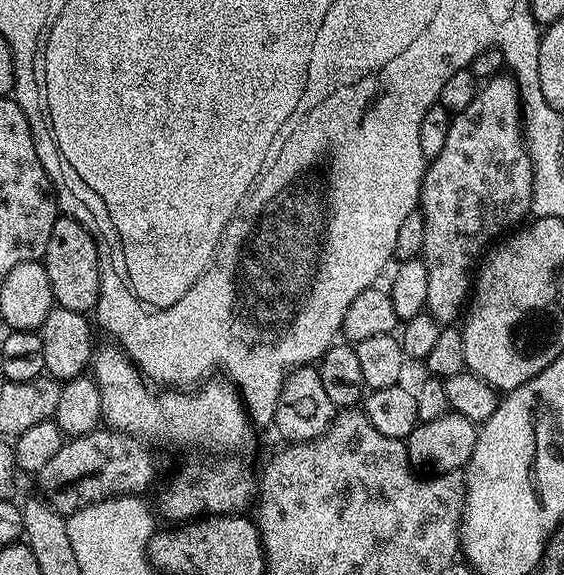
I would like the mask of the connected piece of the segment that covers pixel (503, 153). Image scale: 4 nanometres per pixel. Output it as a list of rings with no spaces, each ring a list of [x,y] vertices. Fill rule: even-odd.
[[[498,75],[489,78],[478,88],[470,105],[463,107],[463,111],[454,116],[443,151],[439,151],[439,155],[435,155],[426,164],[425,178],[419,182],[419,186],[419,205],[425,215],[425,234],[421,248],[421,257],[427,267],[425,308],[435,320],[453,323],[457,316],[457,320],[462,316],[471,296],[471,274],[483,250],[506,231],[520,226],[533,204],[533,168],[525,146],[521,119],[521,88],[512,76]]]

